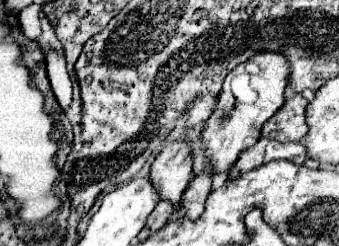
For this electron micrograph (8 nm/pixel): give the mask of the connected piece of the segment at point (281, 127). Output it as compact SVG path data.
M296 94L292 100L284 102L284 106L268 120L262 128L262 136L274 138L274 140L300 140L306 132L304 122L304 108L306 98L302 94Z

